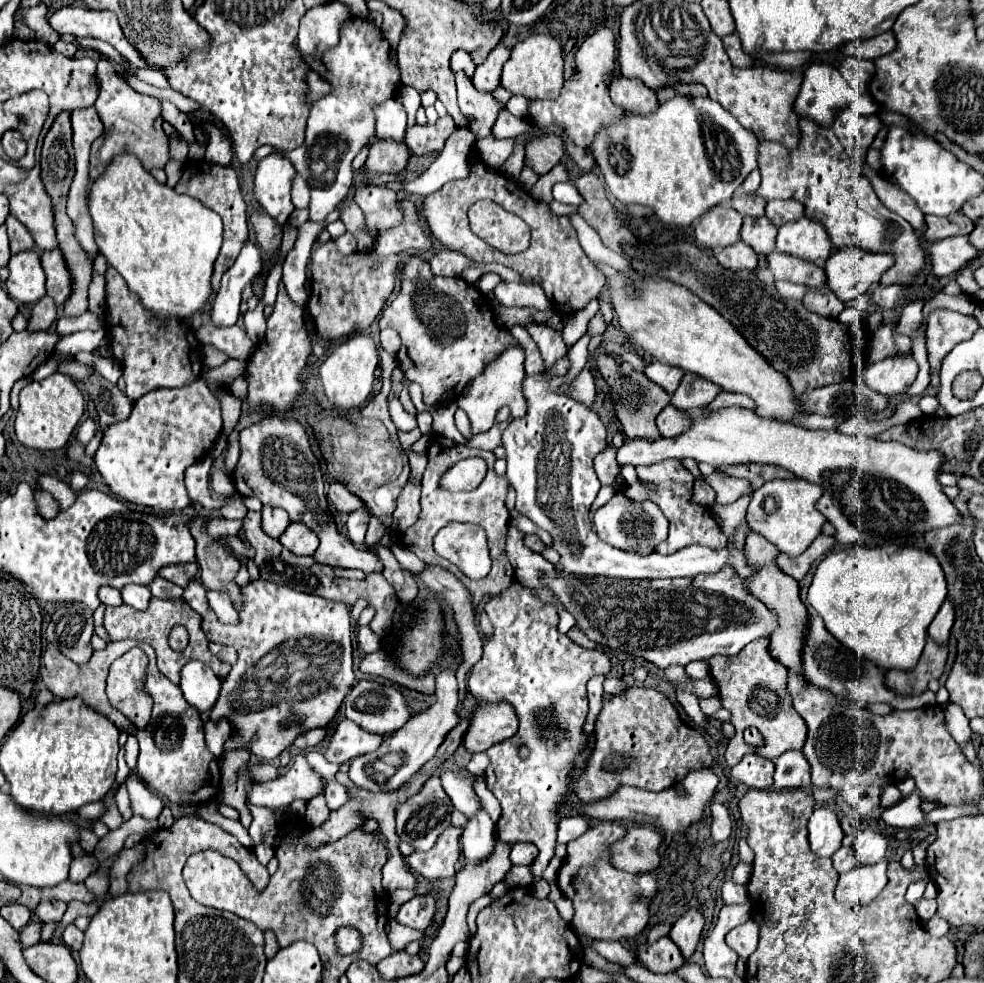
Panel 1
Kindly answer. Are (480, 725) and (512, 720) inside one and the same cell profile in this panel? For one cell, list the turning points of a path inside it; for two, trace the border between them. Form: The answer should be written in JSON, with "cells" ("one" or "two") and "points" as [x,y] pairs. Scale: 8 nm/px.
{"cells":"one","points":[[496,721]]}

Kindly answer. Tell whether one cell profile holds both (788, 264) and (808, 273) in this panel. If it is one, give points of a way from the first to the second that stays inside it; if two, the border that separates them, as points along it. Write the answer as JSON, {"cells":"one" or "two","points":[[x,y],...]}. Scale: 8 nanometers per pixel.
{"cells":"one","points":[[805,270]]}

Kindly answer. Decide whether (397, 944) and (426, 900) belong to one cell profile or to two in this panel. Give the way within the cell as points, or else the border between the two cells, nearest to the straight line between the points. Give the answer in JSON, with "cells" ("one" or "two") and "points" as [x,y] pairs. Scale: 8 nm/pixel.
{"cells":"two","points":[[395,918],[396,921],[398,921],[398,923],[402,923],[402,925],[406,925],[415,930],[427,931]]}

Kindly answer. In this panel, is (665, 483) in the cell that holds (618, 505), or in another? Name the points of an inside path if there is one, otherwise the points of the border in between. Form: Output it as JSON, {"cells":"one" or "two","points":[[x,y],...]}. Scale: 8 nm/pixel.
{"cells":"two","points":[[623,491],[625,496],[629,497],[629,500],[653,501],[660,507],[661,512],[668,519],[668,538],[656,547],[655,552]]}

